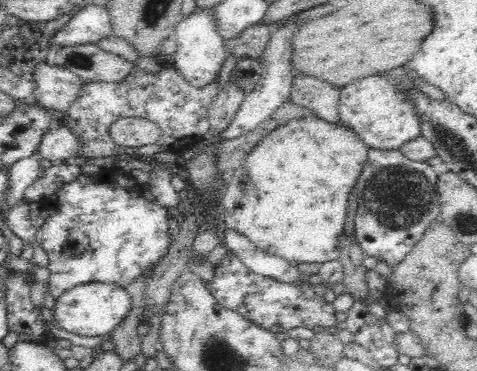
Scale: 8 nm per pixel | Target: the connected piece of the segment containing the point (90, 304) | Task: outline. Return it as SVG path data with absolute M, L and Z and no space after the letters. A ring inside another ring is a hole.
M88 283L77 284L55 300L54 322L68 332L80 336L104 336L116 328L130 312L130 293L116 284Z

